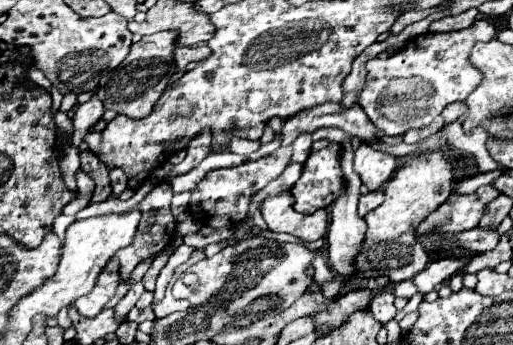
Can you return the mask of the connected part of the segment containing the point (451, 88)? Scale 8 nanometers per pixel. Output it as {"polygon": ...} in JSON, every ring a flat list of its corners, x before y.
{"polygon":[[475,20,471,28,467,30,459,30,459,32,447,32,447,34,421,34,417,38,413,38,411,42,407,42,405,48,401,48,395,56,391,58,373,58,367,62,367,82,365,88,359,96,359,104,365,110,365,114,371,118,371,122,383,130,387,136,397,136,397,134,405,134,411,128,421,128,421,126,429,126,431,120,441,114,441,110,457,100,465,100,481,82,481,74,479,70,475,70,469,64,469,52,471,46,477,40,491,40,495,38,495,26,489,24,487,20]]}

